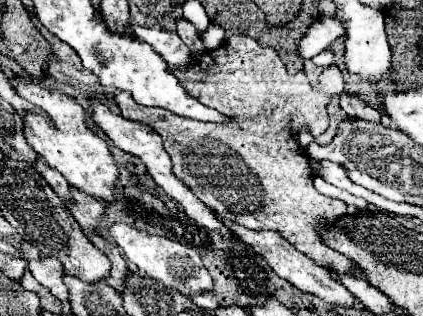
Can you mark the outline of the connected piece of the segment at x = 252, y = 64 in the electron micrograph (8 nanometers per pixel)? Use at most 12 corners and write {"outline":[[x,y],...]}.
{"outline":[[230,36],[168,67],[228,115],[198,122],[116,94],[218,216],[360,276],[316,234],[344,216],[298,142],[344,90]]}

